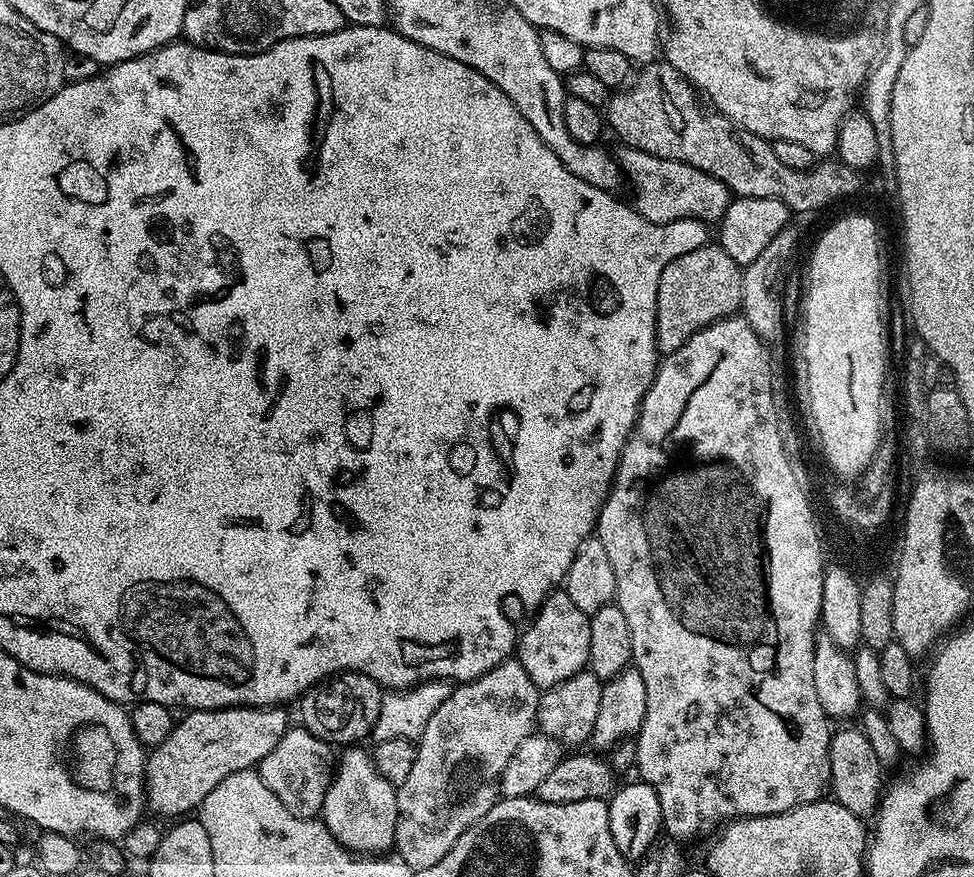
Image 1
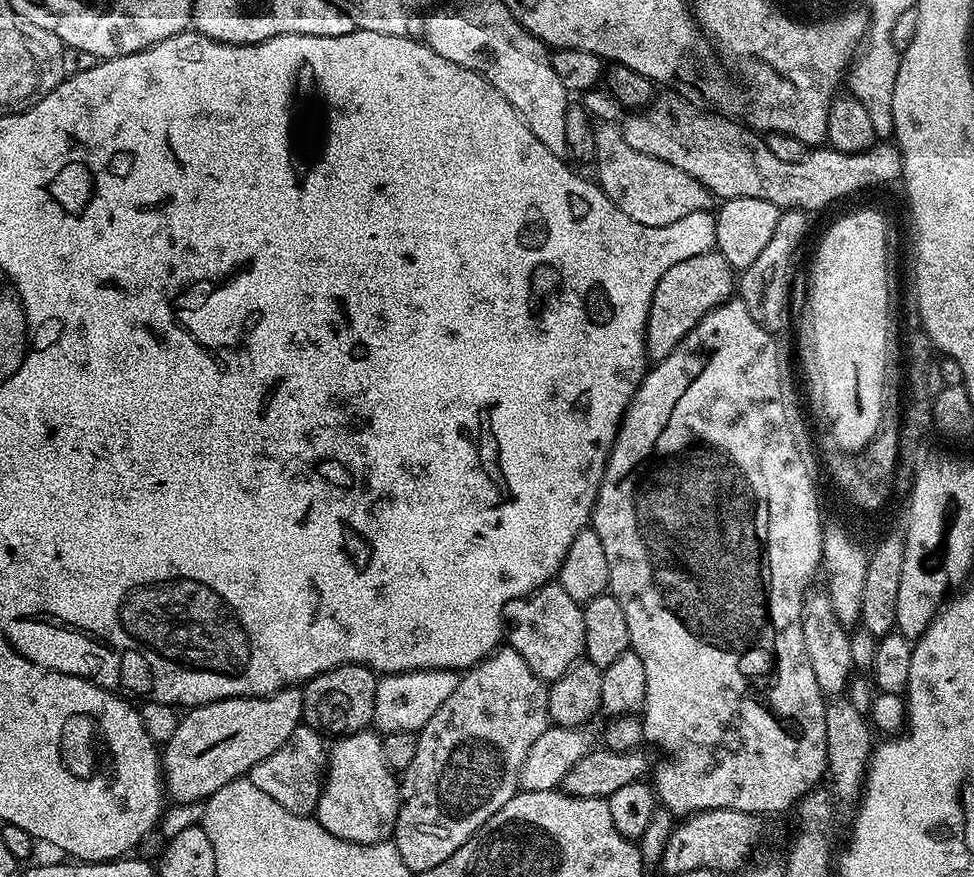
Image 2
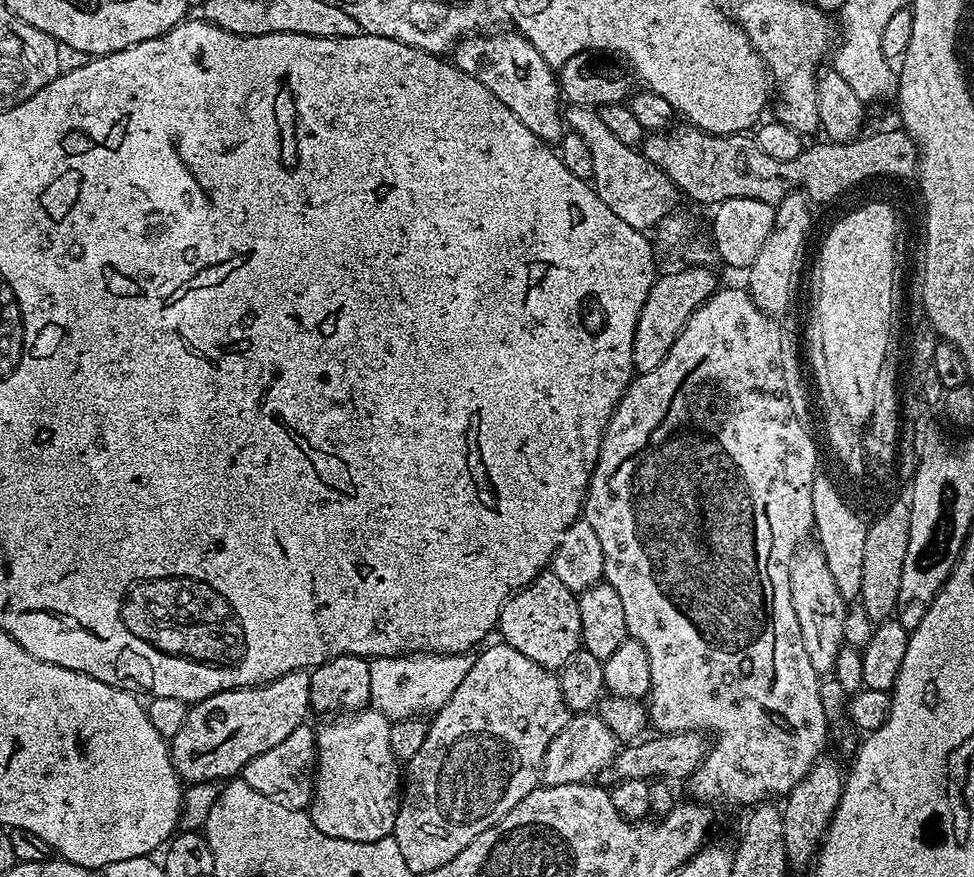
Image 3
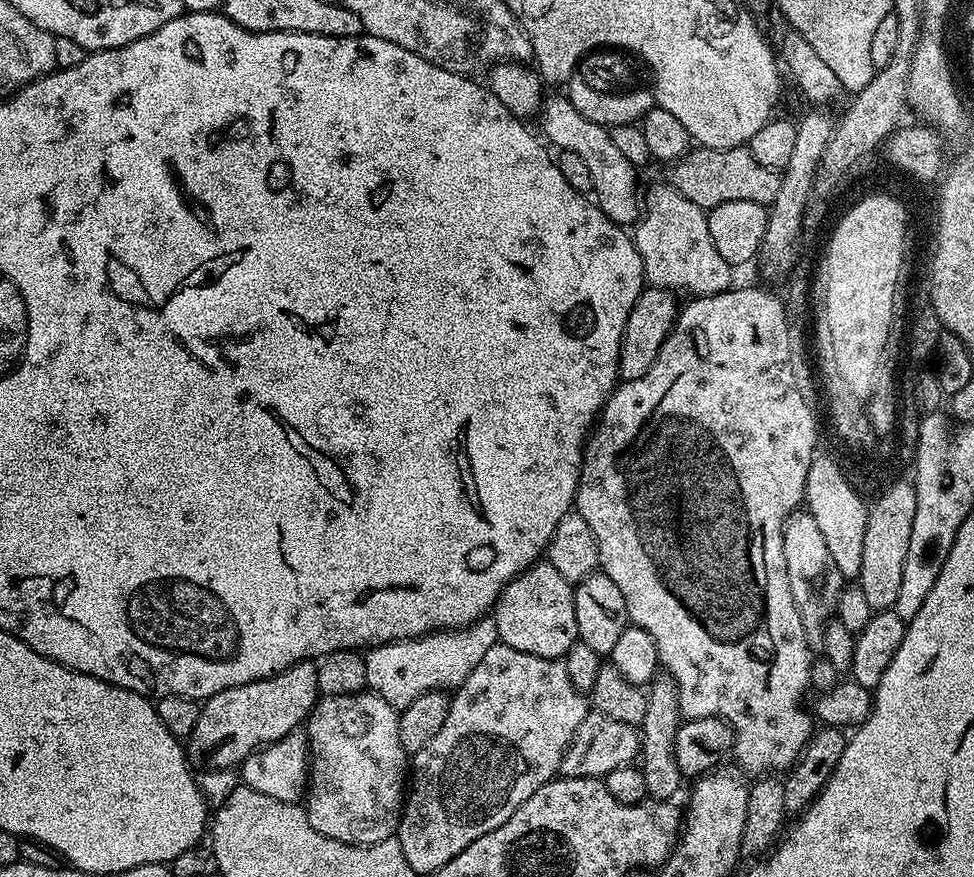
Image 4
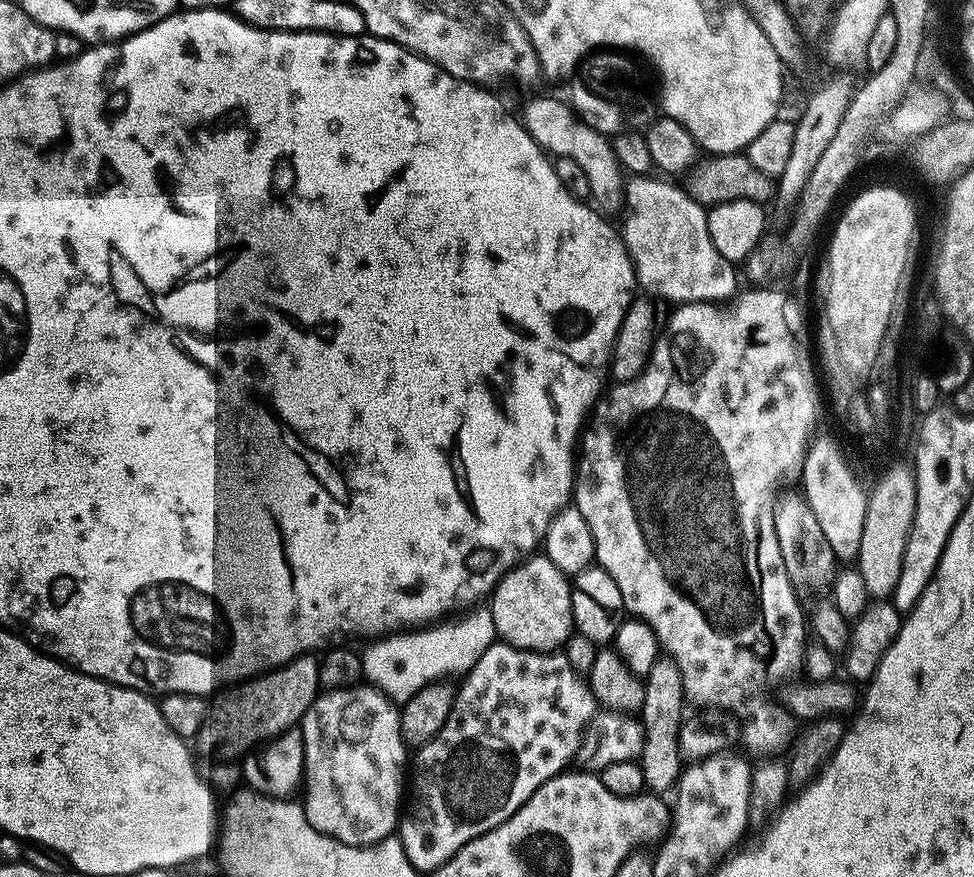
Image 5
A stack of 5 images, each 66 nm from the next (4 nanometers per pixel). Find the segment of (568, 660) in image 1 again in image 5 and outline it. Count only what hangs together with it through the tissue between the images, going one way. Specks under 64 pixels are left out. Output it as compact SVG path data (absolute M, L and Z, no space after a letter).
M533 554L511 568L492 589L490 607L497 637L503 643L527 652L563 649L565 642L574 634L569 577L543 554Z

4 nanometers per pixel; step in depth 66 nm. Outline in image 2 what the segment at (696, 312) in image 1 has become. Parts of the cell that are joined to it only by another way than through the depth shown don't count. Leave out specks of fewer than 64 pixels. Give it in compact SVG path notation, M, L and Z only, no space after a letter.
M718 251L694 254L686 258L686 262L674 262L674 266L670 266L670 270L658 278L658 286L654 286L654 298L650 302L644 335L649 361L666 359L678 346L678 342L682 342L682 338L686 338L686 334L690 334L690 330L694 330L694 326L706 318L706 314L733 299L737 284L737 273Z

